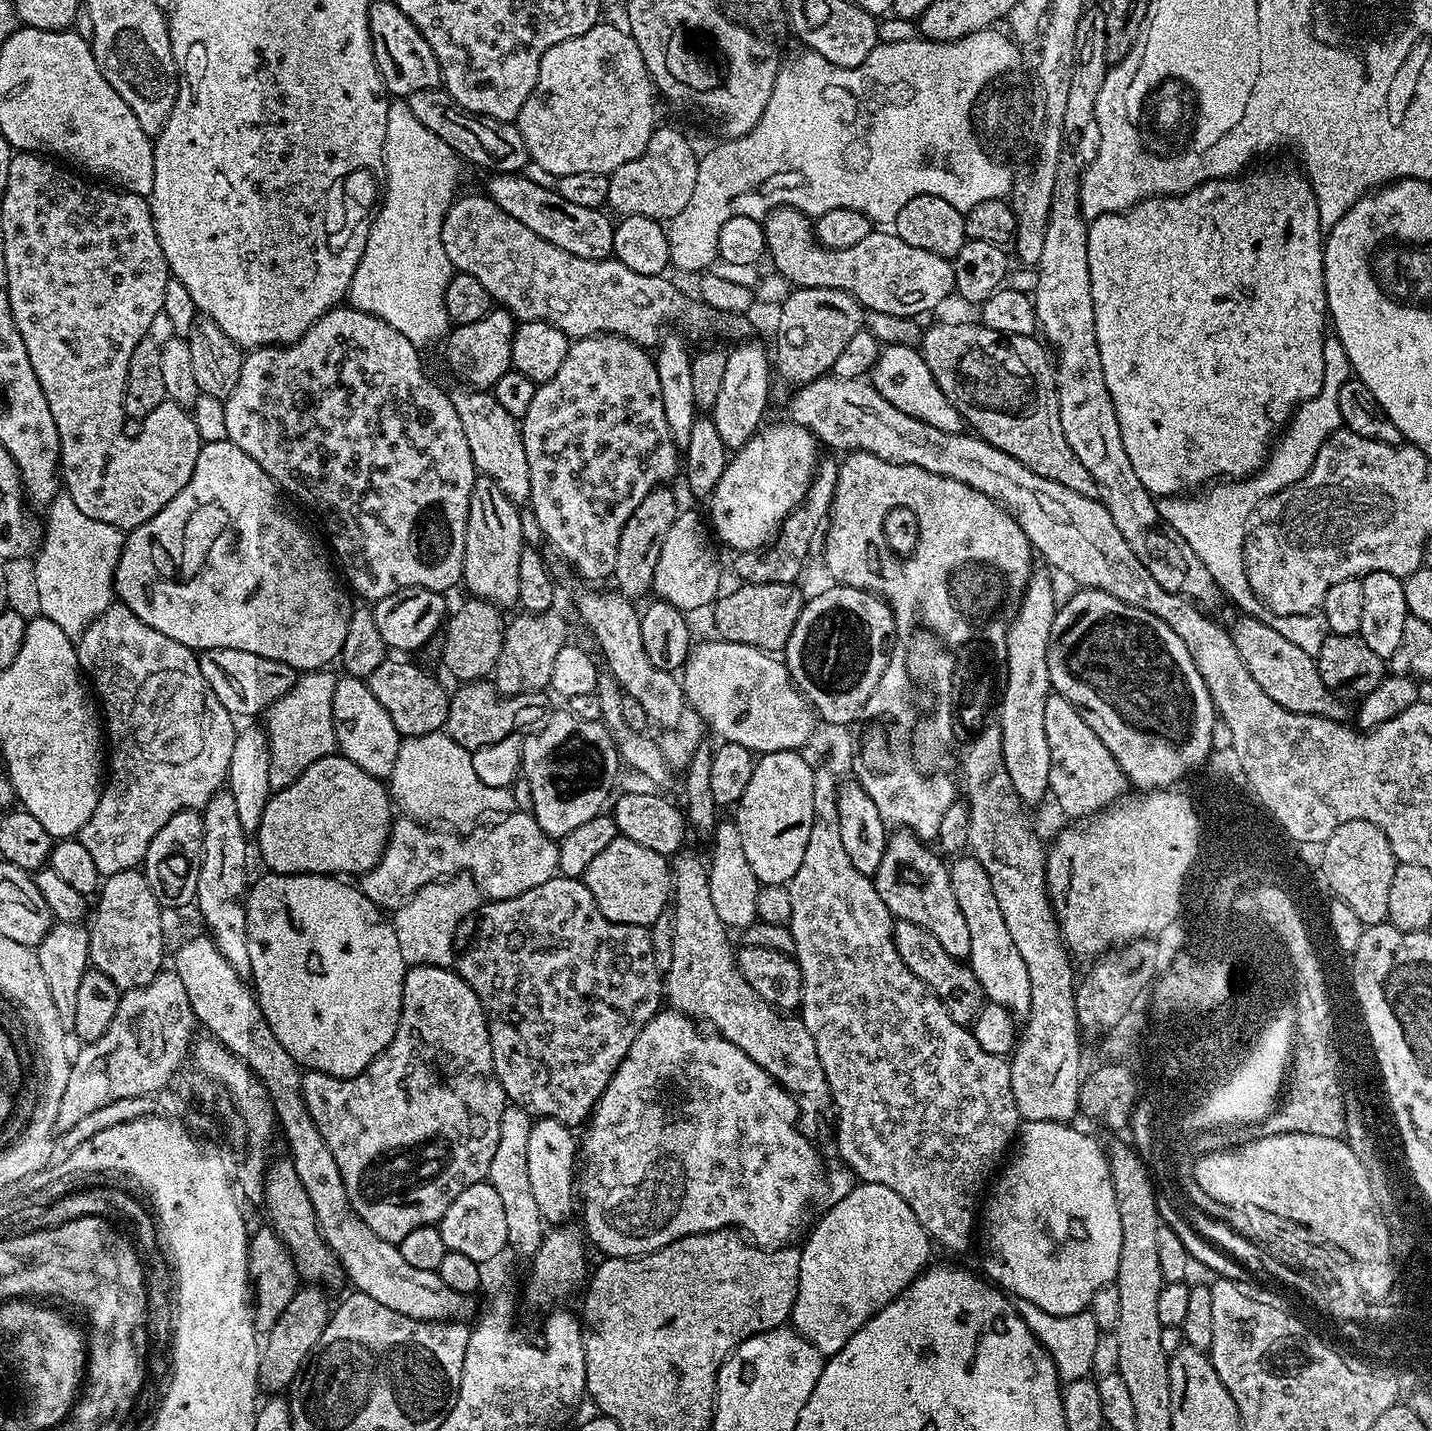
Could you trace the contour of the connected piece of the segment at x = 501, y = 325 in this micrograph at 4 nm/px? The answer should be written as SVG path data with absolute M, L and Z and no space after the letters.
M493 307L486 318L478 322L457 324L449 331L443 345L448 368L461 380L461 385L472 390L495 389L498 378L512 368L512 335L516 332L517 321L503 308Z

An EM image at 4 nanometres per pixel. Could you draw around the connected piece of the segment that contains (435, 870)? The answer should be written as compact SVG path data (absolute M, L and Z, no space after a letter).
M515 810L501 815L497 824L492 824L489 828L476 828L468 837L459 836L459 831L456 830L444 830L448 832L439 832L439 827L425 826L423 823L417 822L411 818L396 818L392 822L392 833L388 836L388 845L384 848L382 858L376 863L369 872L363 873L359 877L358 887L362 894L366 894L366 898L370 898L370 902L374 902L381 910L395 910L403 906L404 901L408 897L413 896L422 886L427 884L435 884L445 878L451 878L457 874L470 874L472 881L479 886L481 893L488 900L505 900L506 898L514 898L518 894L522 894L526 890L534 890L534 886L542 886L542 882L552 879L558 872L558 854L560 853L559 843L553 837L547 836L542 830L542 826L538 826L536 817L531 812L517 812Z

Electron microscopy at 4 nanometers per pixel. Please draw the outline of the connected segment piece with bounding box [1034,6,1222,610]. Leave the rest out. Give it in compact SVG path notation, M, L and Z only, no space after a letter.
M1085 7L1082 18L1078 18L1076 57L1062 126L1054 198L1048 215L1046 238L1042 238L1042 258L1034 266L1036 323L1039 331L1044 331L1043 339L1054 353L1062 434L1066 434L1066 442L1070 442L1070 450L1074 450L1078 462L1082 462L1082 466L1090 470L1090 478L1098 482L1099 501L1106 506L1110 518L1114 518L1114 526L1118 526L1122 538L1126 538L1126 546L1134 550L1134 558L1150 570L1154 582L1158 582L1162 590L1178 592L1197 608L1212 610L1208 608L1222 600L1222 593L1214 578L1210 578L1210 570L1202 566L1202 558L1198 558L1184 540L1166 530L1160 511L1156 509L1156 500L1146 486L1138 482L1138 474L1134 474L1134 466L1130 466L1126 446L1122 446L1118 404L1112 398L1110 376L1102 366L1102 354L1098 354L1088 265L1088 224L1080 209L1080 186L1084 172L1094 162L1100 146L1095 102L1110 67L1106 54L1107 37L1103 11L1099 7Z

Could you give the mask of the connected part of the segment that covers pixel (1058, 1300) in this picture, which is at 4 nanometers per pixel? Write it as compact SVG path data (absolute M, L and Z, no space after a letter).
M1024 1120L1021 1123L1020 1131L1016 1133L1014 1147L1011 1149L1006 1163L999 1169L998 1175L995 1177L996 1185L994 1185L995 1180L991 1185L992 1193L990 1193L990 1188L987 1195L983 1197L982 1211L978 1216L978 1236L980 1232L980 1244L984 1247L983 1275L997 1288L1007 1293L1009 1297L1015 1298L1017 1301L1034 1302L1034 1306L1038 1306L1038 1310L1046 1310L1046 1314L1055 1316L1069 1316L1085 1311L1091 1305L1094 1294L1098 1290L1102 1290L1102 1286L1115 1281L1118 1274L1118 1258L1121 1254L1121 1222L1118 1218L1118 1202L1114 1198L1112 1175L1108 1170L1108 1156L1100 1149L1100 1144L1094 1137L1087 1136L1086 1133L1079 1132L1078 1129L1072 1127L1076 1126L1049 1120Z

